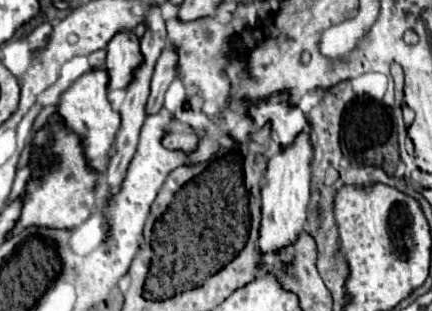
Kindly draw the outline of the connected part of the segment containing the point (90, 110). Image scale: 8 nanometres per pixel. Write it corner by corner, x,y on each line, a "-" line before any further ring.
94,68
94,70
88,70
86,74
82,74
78,80
74,80
62,92
60,102
58,102
58,114
66,120
68,128
72,128
74,132
78,132
84,138
86,160
98,172
106,170
106,164
110,158
108,154
114,144
116,132
120,128
120,114
108,102
106,88
108,88
108,72
104,68

